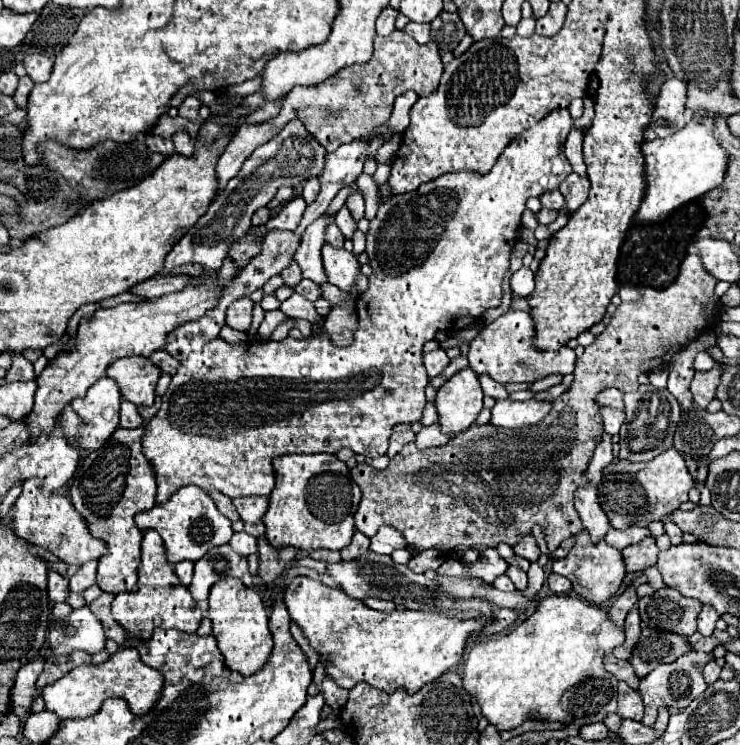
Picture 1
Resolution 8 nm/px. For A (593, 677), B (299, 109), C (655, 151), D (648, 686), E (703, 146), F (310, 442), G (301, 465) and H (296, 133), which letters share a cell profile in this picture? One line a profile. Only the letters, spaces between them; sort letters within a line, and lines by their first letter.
A
B
C E
D
F
G
H

